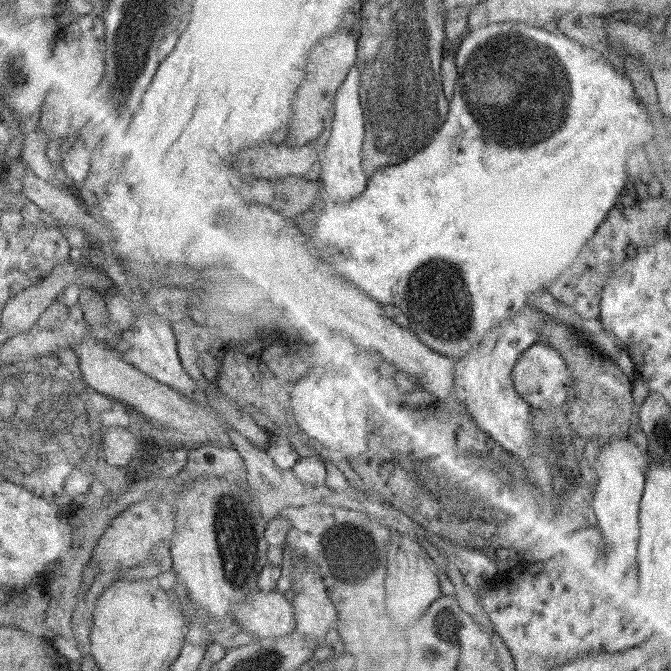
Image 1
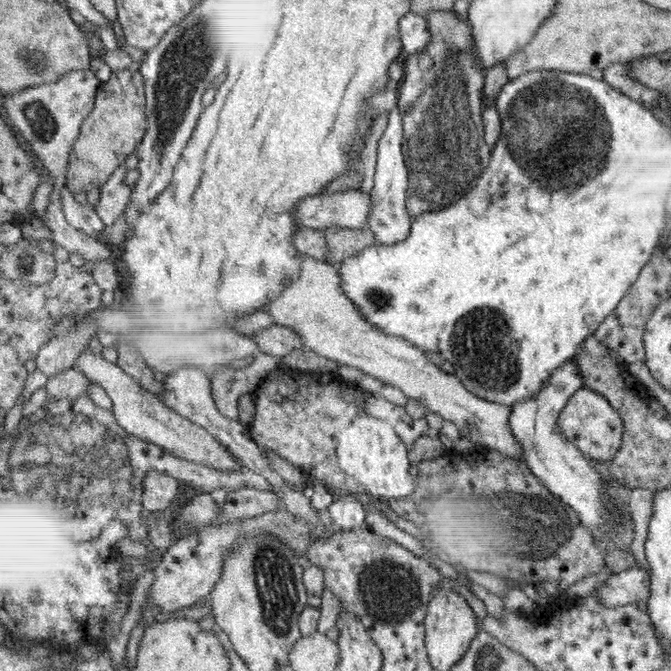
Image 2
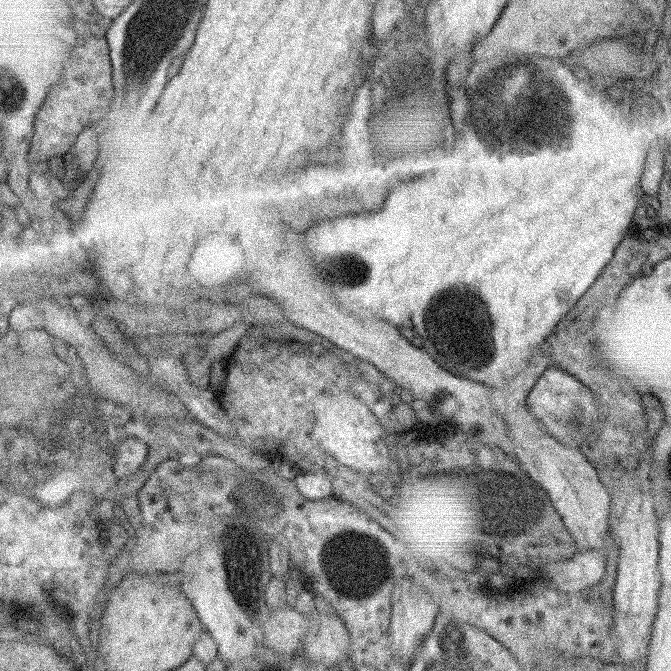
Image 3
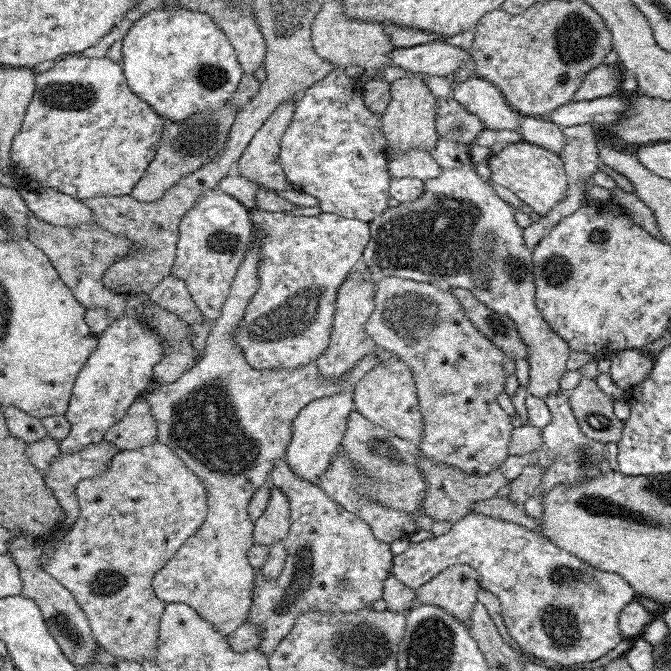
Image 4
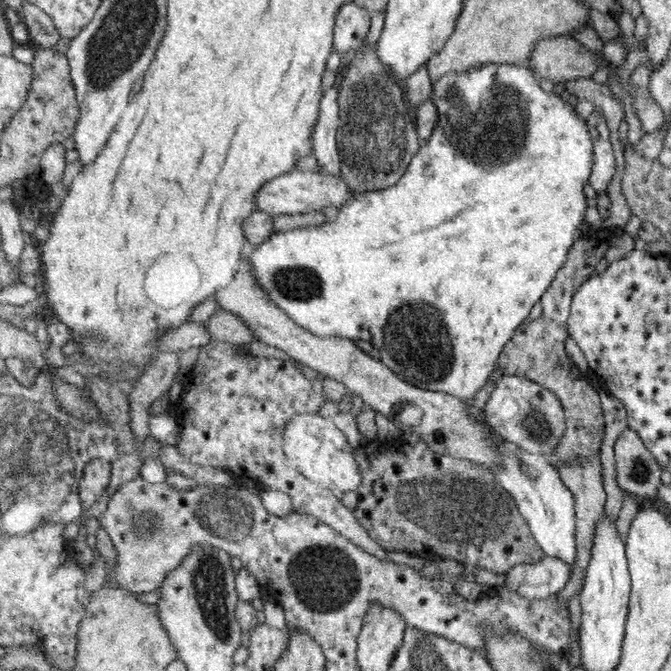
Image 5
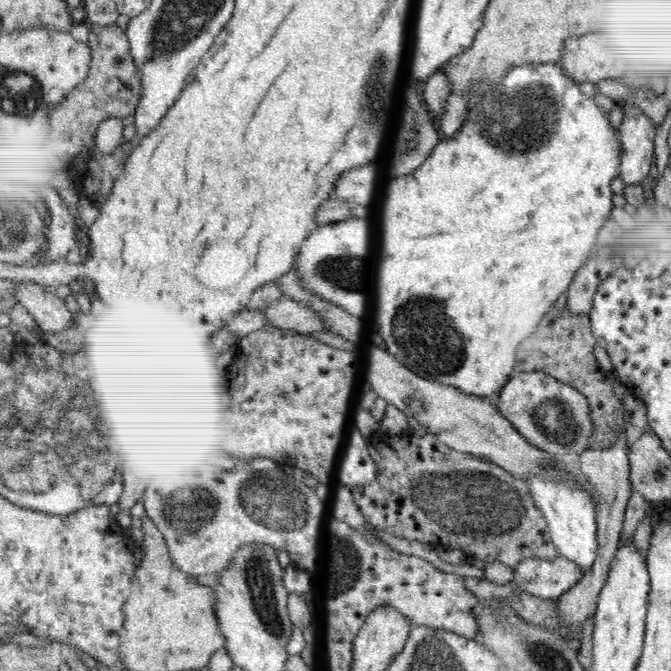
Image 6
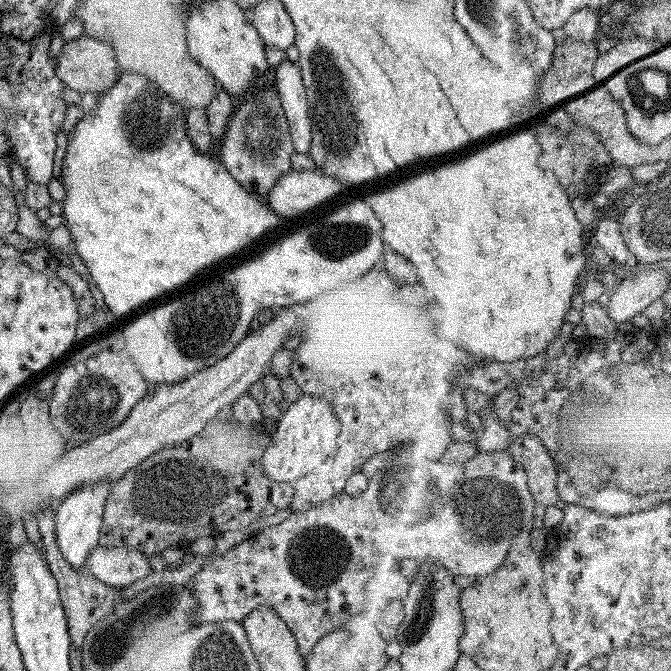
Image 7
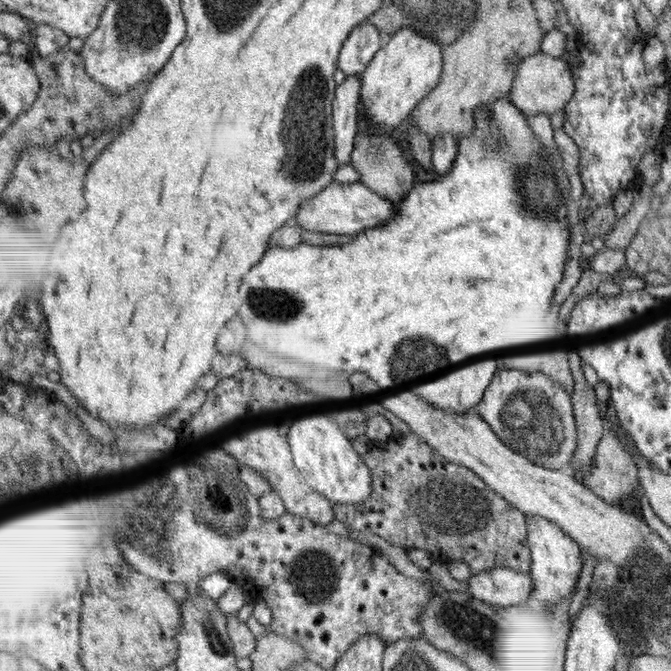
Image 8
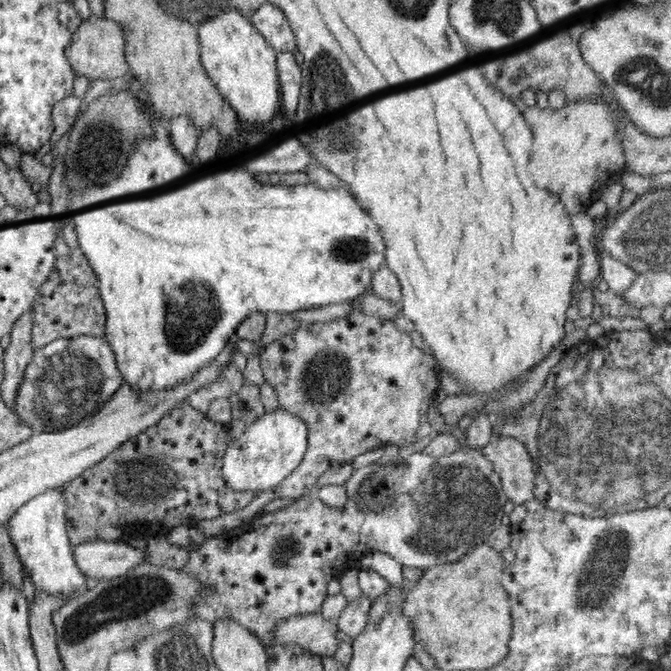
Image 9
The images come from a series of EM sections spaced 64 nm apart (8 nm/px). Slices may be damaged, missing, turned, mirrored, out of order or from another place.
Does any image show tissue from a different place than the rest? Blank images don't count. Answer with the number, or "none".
4

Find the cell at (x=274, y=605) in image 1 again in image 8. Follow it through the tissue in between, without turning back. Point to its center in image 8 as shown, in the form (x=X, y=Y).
(x=275, y=653)

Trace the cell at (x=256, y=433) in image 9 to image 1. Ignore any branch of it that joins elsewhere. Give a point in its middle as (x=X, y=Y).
(x=330, y=409)

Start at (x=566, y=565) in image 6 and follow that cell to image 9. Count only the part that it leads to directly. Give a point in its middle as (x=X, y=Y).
(x=101, y=558)

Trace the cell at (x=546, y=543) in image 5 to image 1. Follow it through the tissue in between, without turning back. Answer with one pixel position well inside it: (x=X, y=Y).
(x=485, y=383)

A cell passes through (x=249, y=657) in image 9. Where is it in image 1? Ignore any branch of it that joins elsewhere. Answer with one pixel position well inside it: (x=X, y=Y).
(x=413, y=584)

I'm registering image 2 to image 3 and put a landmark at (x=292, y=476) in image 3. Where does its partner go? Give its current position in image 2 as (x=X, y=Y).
(x=324, y=506)

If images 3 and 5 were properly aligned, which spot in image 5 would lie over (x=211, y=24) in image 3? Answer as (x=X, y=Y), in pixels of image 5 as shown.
(x=170, y=40)

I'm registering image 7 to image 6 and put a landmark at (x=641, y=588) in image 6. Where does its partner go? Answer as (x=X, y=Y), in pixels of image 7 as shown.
(x=17, y=571)

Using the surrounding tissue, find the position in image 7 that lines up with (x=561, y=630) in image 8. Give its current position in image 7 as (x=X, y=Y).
(x=69, y=608)

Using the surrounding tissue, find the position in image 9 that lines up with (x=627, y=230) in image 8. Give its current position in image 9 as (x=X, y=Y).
(x=5, y=175)

